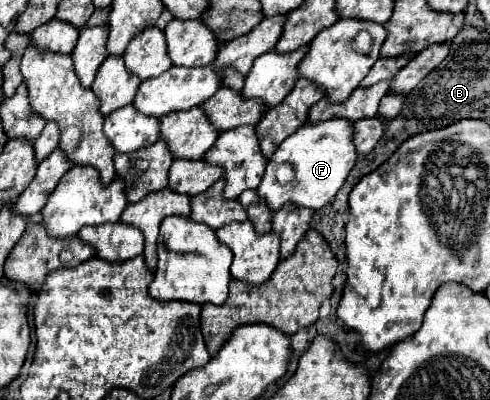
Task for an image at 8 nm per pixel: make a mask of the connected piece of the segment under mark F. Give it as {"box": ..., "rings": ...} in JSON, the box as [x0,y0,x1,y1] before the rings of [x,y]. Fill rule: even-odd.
{"box":[257,119,357,213],"rings":[[[327,119],[317,125],[303,125],[297,133],[287,137],[277,147],[277,151],[267,163],[257,193],[261,195],[261,199],[265,199],[271,213],[279,211],[285,203],[295,203],[299,207],[317,211],[335,197],[335,193],[345,183],[349,171],[353,169],[355,161],[357,151],[353,145],[353,125],[345,123],[345,119]],[[283,163],[289,163],[295,171],[295,179],[289,183],[279,183],[277,179],[277,167]]]}

